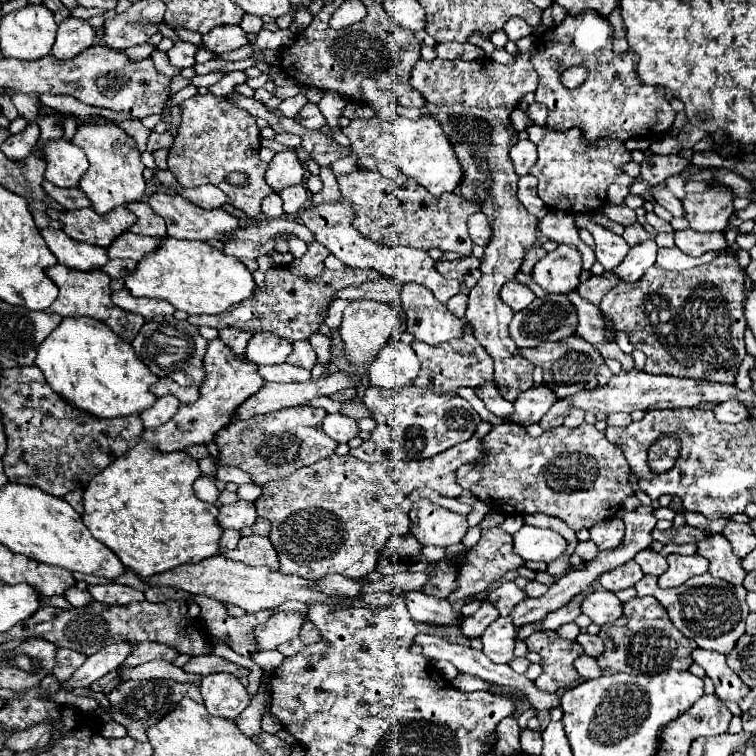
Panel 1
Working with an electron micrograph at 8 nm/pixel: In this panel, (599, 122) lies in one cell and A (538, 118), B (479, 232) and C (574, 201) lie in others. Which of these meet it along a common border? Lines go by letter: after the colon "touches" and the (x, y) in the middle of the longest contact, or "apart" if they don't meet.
A: touches (546, 109)
B: apart
C: touches (581, 135)

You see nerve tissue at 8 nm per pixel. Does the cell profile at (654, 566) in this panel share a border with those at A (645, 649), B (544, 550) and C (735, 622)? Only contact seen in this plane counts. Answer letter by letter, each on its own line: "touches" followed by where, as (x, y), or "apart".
A: apart
B: apart
C: touches (652, 574)

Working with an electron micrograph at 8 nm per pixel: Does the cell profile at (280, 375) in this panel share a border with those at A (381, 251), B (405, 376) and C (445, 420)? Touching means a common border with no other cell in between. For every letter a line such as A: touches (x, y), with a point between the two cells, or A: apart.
A: apart
B: apart
C: apart

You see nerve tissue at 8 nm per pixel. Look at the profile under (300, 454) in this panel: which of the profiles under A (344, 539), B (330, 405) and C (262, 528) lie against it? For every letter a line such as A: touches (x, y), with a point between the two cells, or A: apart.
A: touches (297, 469)
B: touches (319, 407)
C: apart

